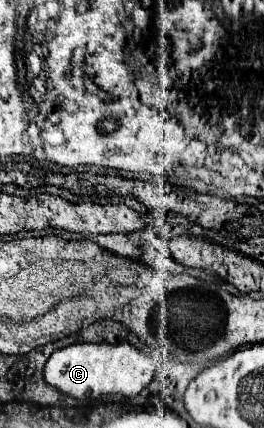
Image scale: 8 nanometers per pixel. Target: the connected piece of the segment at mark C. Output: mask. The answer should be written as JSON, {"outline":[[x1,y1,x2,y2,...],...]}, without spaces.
{"outline":[[76,343,76,345,70,345,70,347,64,347,64,349,58,349,52,353,52,357,48,359,46,367,44,367,44,381,58,389,62,395,68,395,68,397,74,397,74,399,82,399,82,397,92,397,98,399,102,395,122,395,126,399,132,399,136,397,142,389,148,387,148,383,152,381,154,377,154,361,144,355,142,351,134,349,132,345,128,343,120,343,120,345,108,345,108,343]]}

